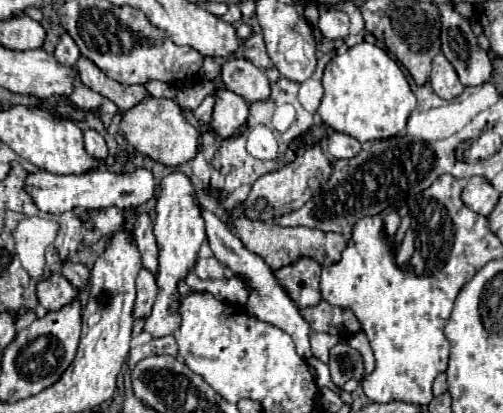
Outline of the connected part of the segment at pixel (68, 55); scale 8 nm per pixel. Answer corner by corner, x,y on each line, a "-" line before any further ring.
64,32
64,34
60,36
58,46
56,46
56,50
54,50
54,56
56,56
56,60
58,60
60,64
66,64
66,66
72,66
72,64
78,62
80,50
78,50
76,42
72,42
72,38
70,38
68,32

